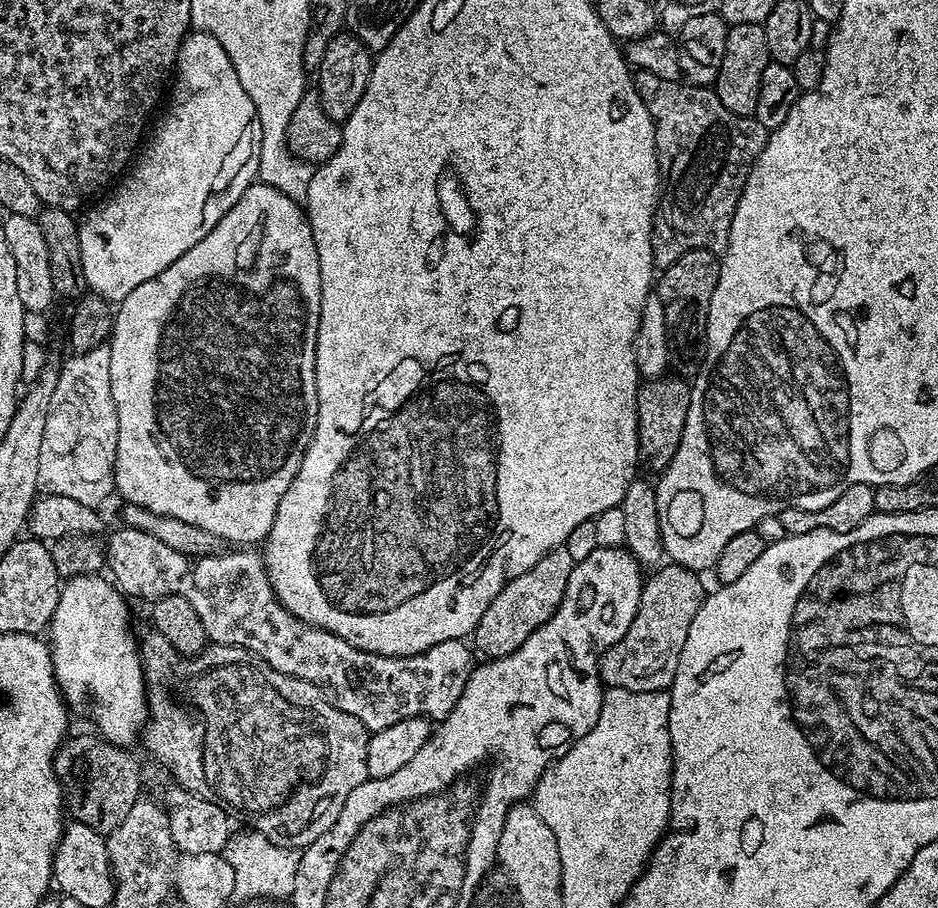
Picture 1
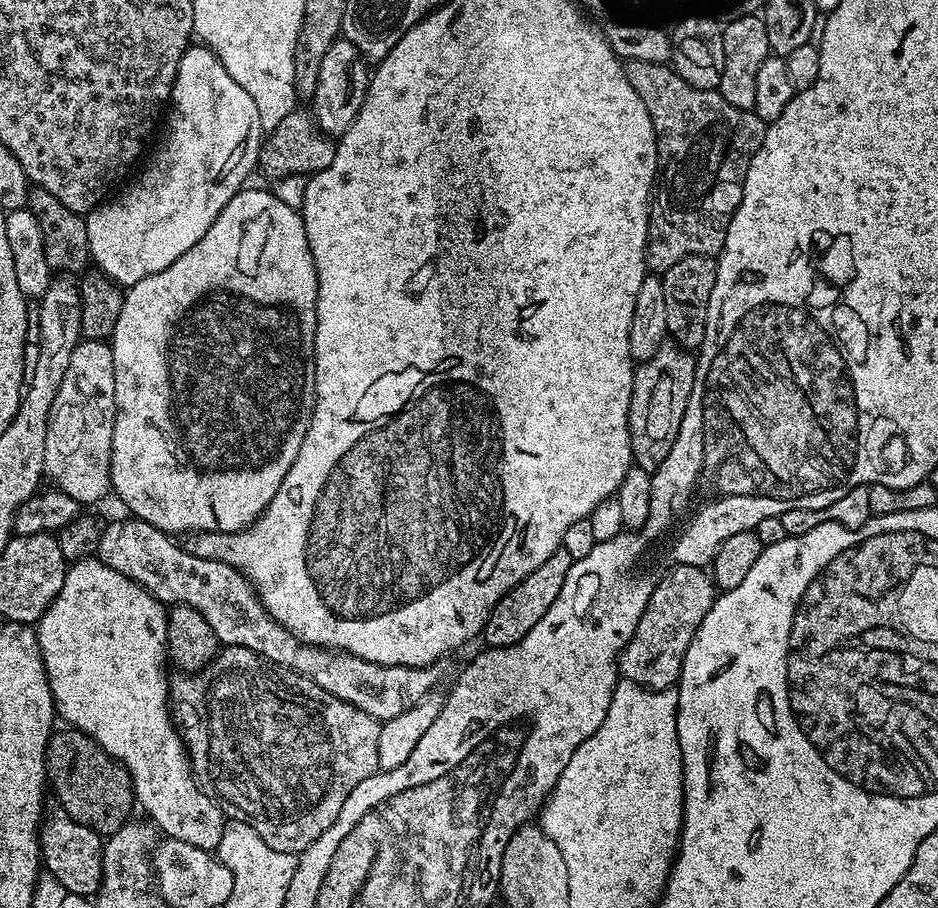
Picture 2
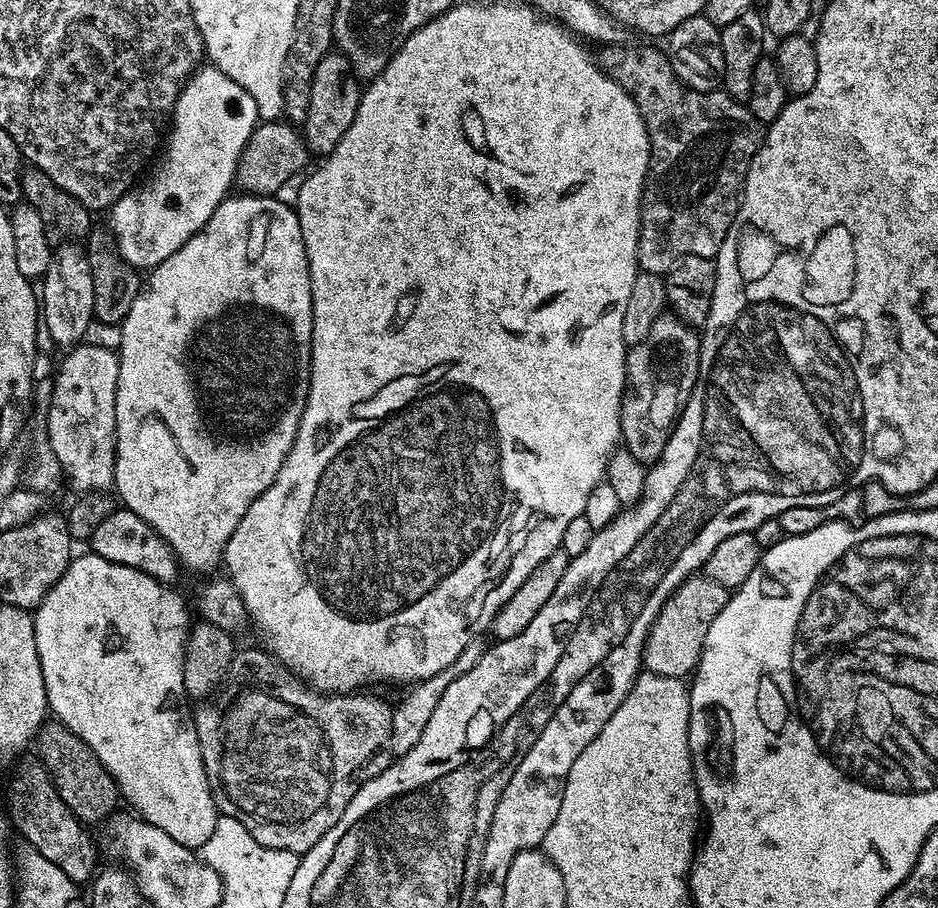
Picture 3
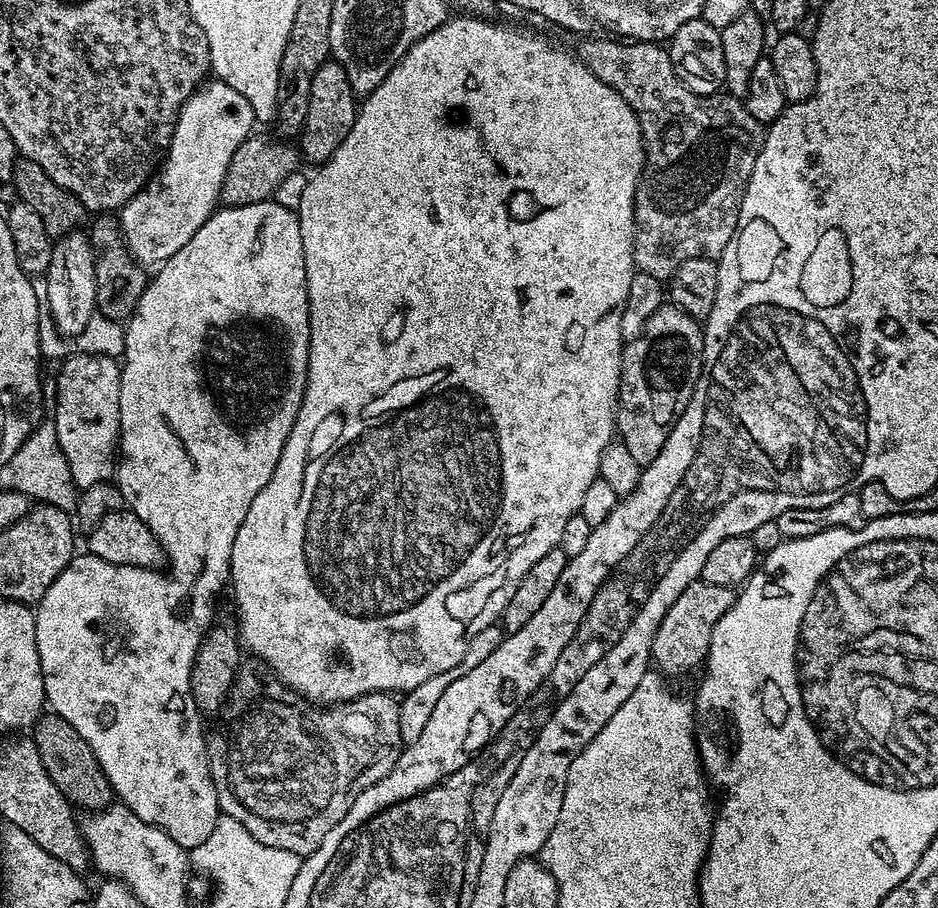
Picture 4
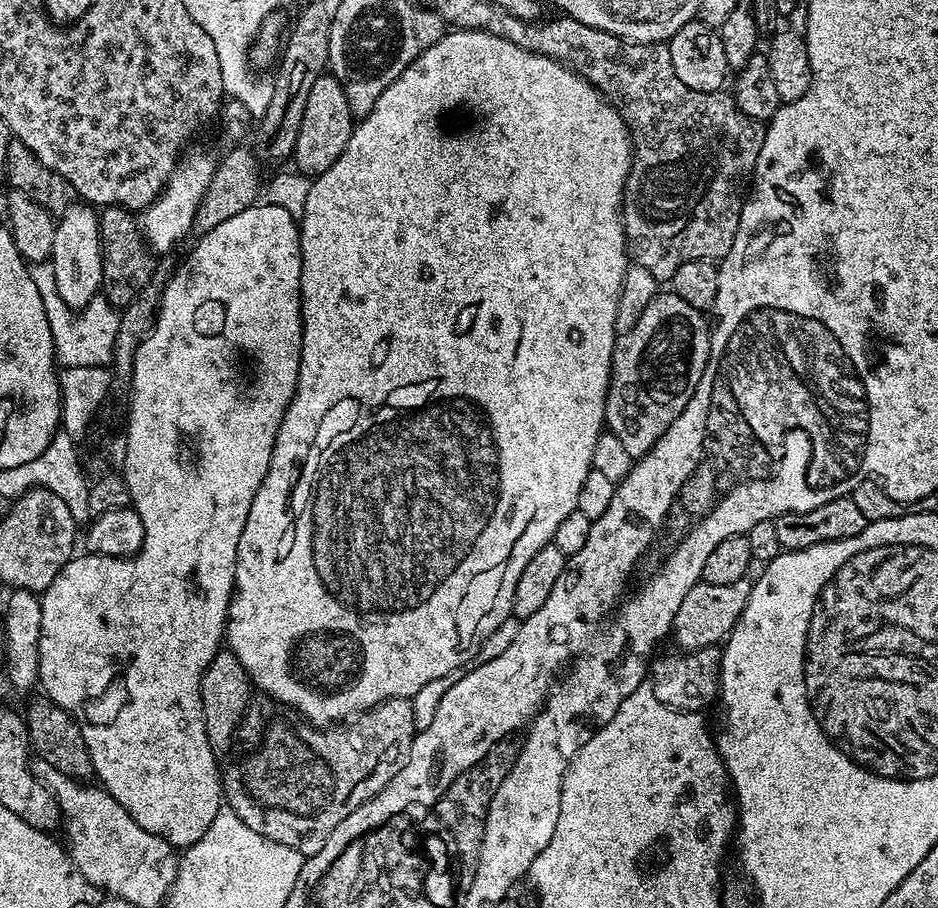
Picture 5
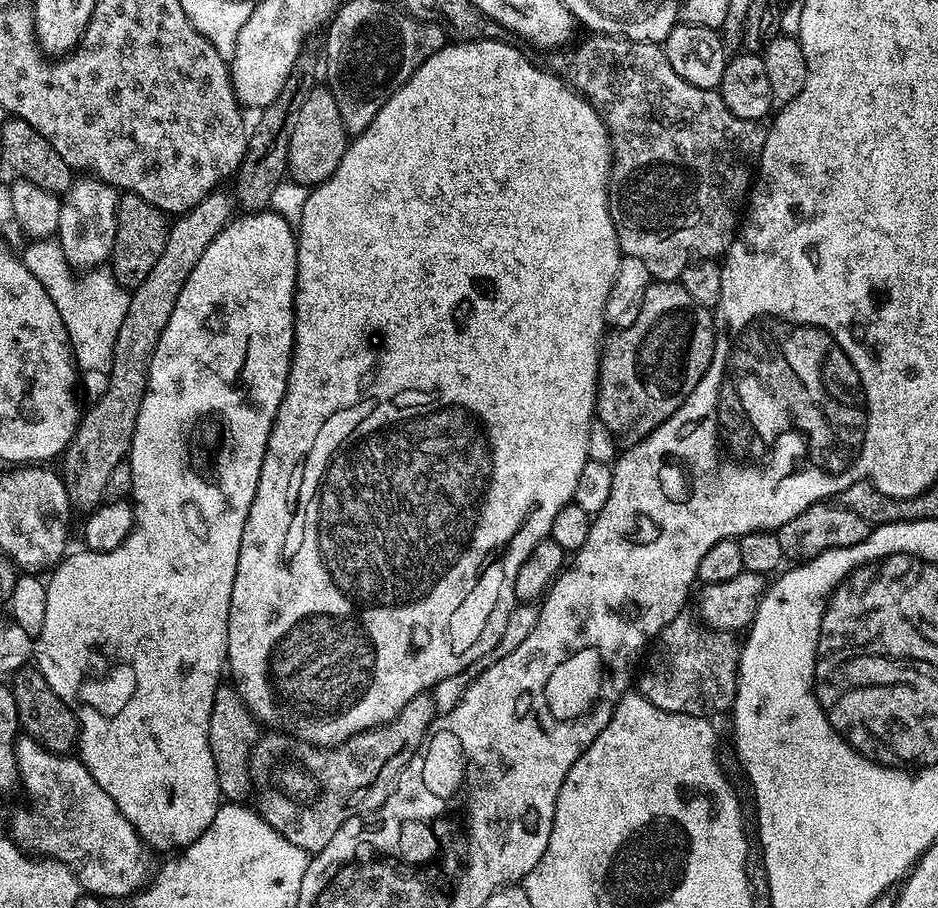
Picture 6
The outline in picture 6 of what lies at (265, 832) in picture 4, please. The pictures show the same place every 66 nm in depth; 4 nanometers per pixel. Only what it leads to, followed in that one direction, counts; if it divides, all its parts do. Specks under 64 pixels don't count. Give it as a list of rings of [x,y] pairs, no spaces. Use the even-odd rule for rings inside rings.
[[[425,694],[410,698],[410,702],[406,702],[406,706],[402,706],[402,710],[398,710],[392,720],[387,720],[376,728],[358,732],[340,744],[312,744],[309,740],[300,740],[297,736],[285,734],[280,730],[269,731],[272,732],[269,736],[261,735],[253,747],[252,756],[248,759],[250,788],[254,796],[256,792],[255,811],[260,813],[261,818],[272,829],[282,834],[286,842],[294,842],[294,846],[310,854],[322,851],[326,842],[330,842],[330,838],[334,838],[334,834],[342,830],[342,826],[351,816],[379,808],[395,785],[401,770],[408,765],[410,758],[414,758],[418,746],[422,746],[424,735],[437,715],[438,709],[431,695]]]

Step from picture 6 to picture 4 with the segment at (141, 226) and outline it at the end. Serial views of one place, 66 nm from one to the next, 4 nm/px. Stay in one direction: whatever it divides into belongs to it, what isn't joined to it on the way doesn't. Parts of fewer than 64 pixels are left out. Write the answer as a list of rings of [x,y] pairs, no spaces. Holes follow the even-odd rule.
[[[100,214],[95,217],[90,231],[92,253],[96,255],[96,310],[107,320],[127,321],[136,311],[136,304],[142,298],[144,287],[150,276],[145,265],[135,260],[124,245],[124,236],[120,232],[120,221],[115,215]]]

